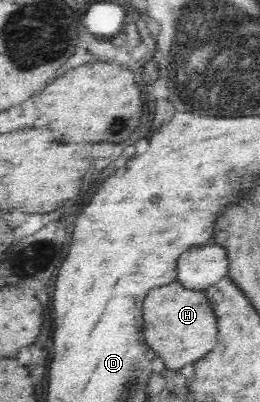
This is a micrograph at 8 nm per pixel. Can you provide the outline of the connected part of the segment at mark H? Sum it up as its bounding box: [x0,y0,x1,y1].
[143,279,217,371]

